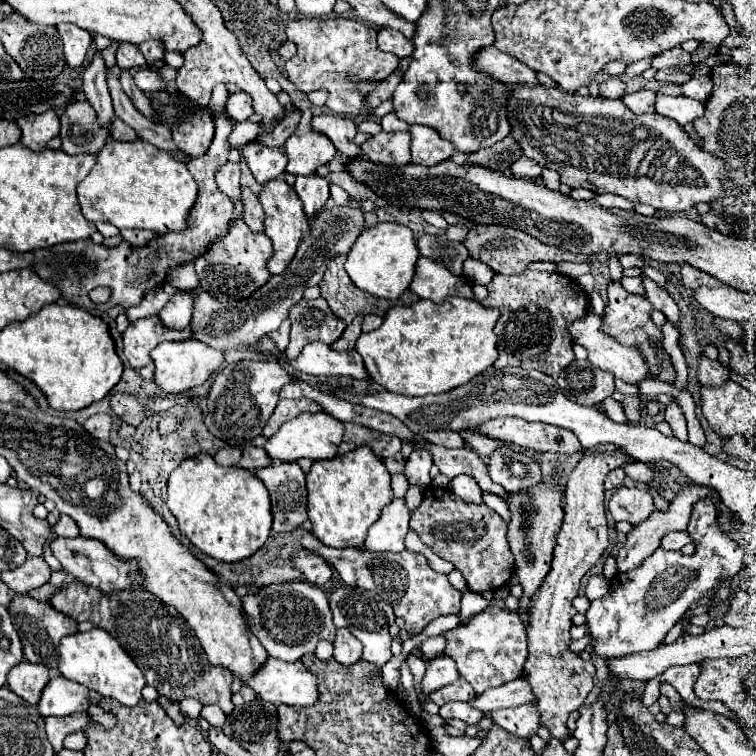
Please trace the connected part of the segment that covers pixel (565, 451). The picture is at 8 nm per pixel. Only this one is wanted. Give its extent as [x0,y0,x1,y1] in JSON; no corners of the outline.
[478,418,584,456]

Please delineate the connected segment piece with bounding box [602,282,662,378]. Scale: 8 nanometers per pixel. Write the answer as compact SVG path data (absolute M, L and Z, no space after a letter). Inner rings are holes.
M620 282L608 284L608 304L604 312L604 330L612 334L618 342L628 342L630 346L640 346L644 350L644 358L656 378L656 354L652 354L652 346L648 346L648 334L656 334L662 338L660 328L650 320L652 304L644 296L628 294Z

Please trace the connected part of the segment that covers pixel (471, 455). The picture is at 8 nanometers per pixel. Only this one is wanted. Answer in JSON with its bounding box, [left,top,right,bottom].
[412,442,508,502]

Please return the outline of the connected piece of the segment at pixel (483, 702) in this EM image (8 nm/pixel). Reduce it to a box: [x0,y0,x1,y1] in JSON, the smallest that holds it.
[472,678,536,714]

